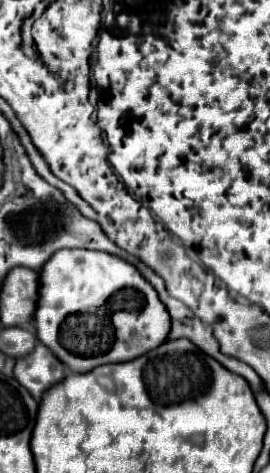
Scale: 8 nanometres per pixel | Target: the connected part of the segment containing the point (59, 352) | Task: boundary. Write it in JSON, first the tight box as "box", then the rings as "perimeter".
{"box":[34,250,170,372],"perimeter":[[[58,250],[50,258],[50,262],[46,262],[46,268],[42,268],[42,272],[40,272],[40,302],[38,302],[38,308],[34,314],[34,324],[36,324],[38,340],[42,344],[46,344],[74,372],[90,372],[102,364],[116,364],[116,362],[134,360],[134,358],[158,348],[170,334],[170,314],[166,314],[166,308],[162,306],[154,286],[150,286],[150,282],[146,282],[146,278],[142,278],[142,274],[138,274],[138,270],[130,262],[122,260],[120,256],[114,256],[108,252],[98,252],[98,250]]]}

